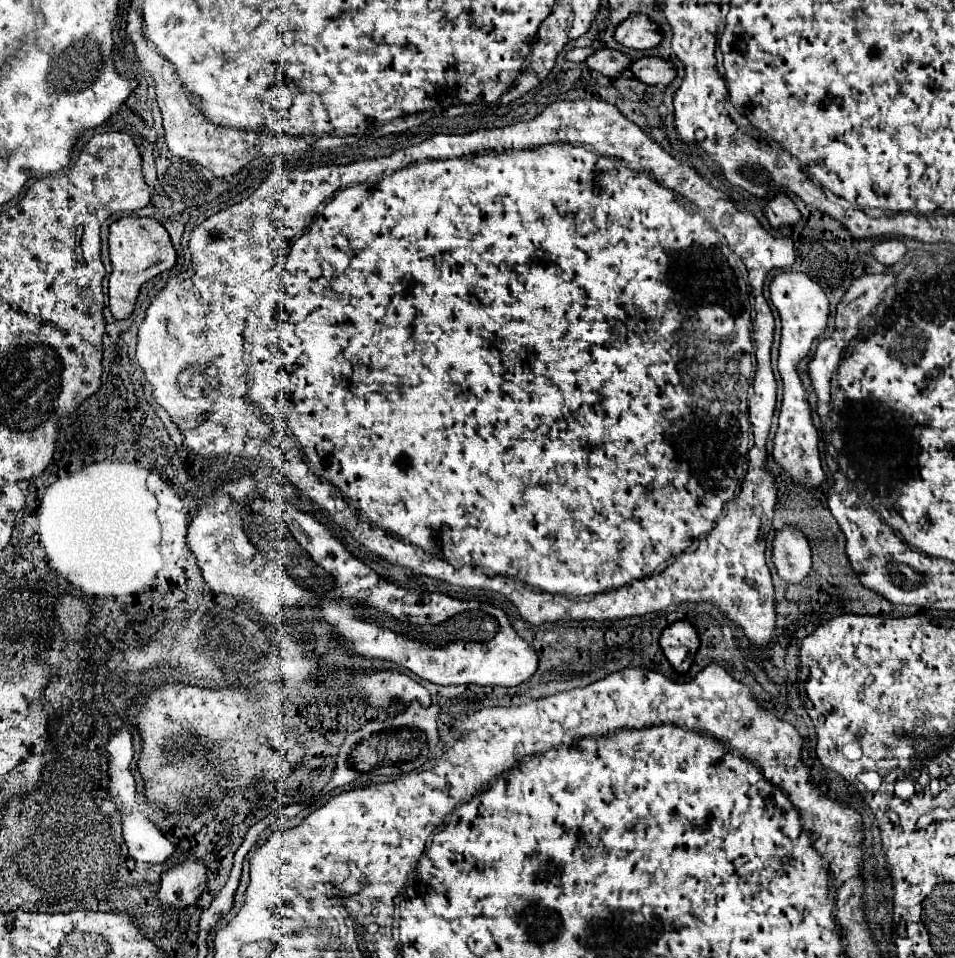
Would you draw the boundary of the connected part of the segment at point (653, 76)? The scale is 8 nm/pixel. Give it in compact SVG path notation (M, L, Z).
M644 57L632 63L632 73L646 85L670 85L676 77L676 65L662 57Z

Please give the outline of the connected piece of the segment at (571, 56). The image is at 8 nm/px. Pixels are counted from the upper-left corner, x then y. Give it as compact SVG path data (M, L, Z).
M574 47L574 49L570 49L570 51L566 53L566 59L580 63L580 61L586 61L592 53L594 53L594 51L588 49L588 47Z

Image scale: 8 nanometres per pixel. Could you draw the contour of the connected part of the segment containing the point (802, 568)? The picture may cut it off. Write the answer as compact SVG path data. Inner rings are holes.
M784 525L776 531L772 543L772 561L778 575L788 584L800 583L812 567L808 539L796 525Z

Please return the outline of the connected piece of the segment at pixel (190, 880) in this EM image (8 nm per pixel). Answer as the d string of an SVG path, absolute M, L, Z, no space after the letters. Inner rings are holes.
M188 855L184 861L164 871L158 891L160 903L170 907L192 905L192 901L196 901L206 887L206 871L206 865L194 855Z

